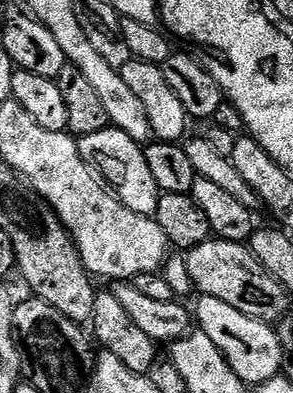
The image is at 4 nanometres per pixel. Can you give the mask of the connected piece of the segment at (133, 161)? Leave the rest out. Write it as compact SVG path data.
M115 127L94 131L94 135L79 138L79 142L82 159L89 161L108 180L112 192L120 198L123 205L130 207L130 211L138 215L155 215L161 191L158 183L154 183L150 166L146 164L145 146L141 142L130 139L126 131Z

